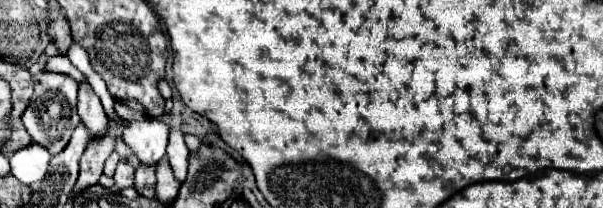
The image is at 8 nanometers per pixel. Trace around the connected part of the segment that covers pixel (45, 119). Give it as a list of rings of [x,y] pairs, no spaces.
[[[38,73],[34,77],[34,97],[26,113],[22,115],[22,123],[30,133],[32,141],[44,145],[52,155],[60,153],[68,145],[74,127],[80,123],[76,111],[76,93],[78,83],[72,77],[60,73]]]

